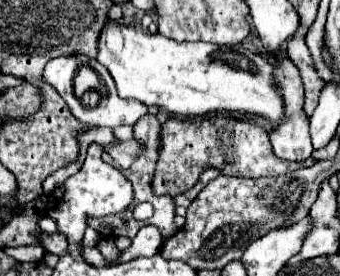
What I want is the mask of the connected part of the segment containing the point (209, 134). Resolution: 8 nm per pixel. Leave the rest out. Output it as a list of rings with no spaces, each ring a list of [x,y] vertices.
[[[245,115],[207,117],[199,125],[175,117],[167,119],[159,133],[159,157],[153,177],[153,191],[157,195],[175,197],[191,189],[205,167],[217,167],[223,175],[235,177],[277,177],[303,167],[303,163],[279,159],[271,149],[269,133],[263,127],[257,127],[255,121],[245,121]]]

